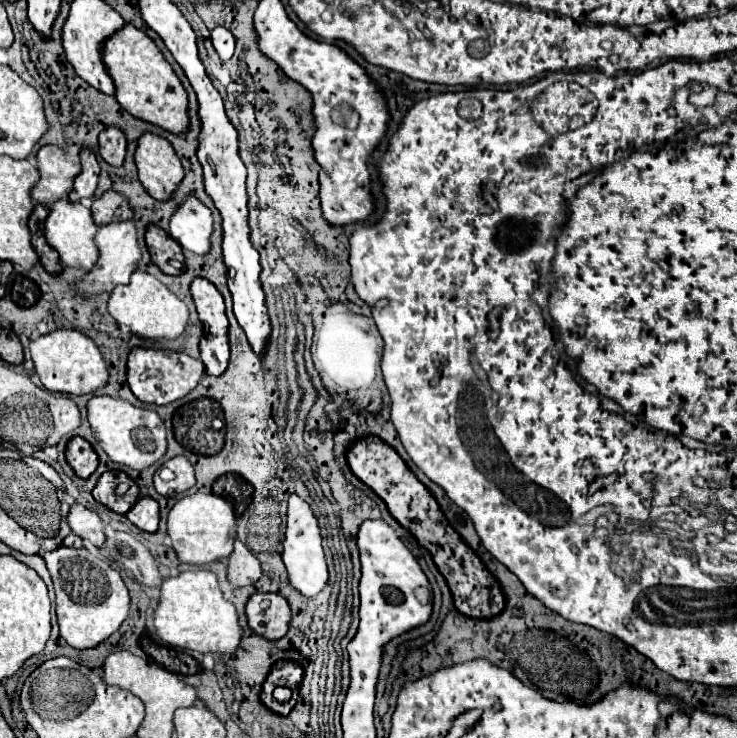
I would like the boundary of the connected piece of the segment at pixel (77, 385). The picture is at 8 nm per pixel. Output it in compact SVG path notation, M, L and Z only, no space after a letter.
M56 330L52 334L40 336L38 340L30 342L30 352L34 360L34 370L42 380L44 388L50 392L84 396L108 384L110 374L98 346L80 330Z

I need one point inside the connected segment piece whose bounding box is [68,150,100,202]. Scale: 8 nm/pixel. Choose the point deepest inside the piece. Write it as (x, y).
(85, 186)

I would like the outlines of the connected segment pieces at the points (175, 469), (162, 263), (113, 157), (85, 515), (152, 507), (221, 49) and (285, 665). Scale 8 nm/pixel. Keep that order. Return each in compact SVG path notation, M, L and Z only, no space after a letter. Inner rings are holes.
M176 456L168 460L156 474L154 474L154 488L158 494L170 498L174 494L182 494L196 484L194 468L184 456Z
M148 226L146 232L146 244L152 254L152 262L170 276L178 276L184 272L184 254L182 246L170 238L168 232L164 232L158 226Z
M116 126L112 128L106 128L102 134L100 134L100 156L112 164L112 166L122 166L124 162L124 156L126 156L126 136L122 130L116 130Z
M74 504L70 508L70 514L68 514L68 524L72 528L74 534L78 534L80 538L84 540L90 540L94 546L102 548L104 542L106 542L106 534L104 534L104 526L102 526L102 520L96 512L80 506L80 504Z
M140 498L126 516L134 526L138 526L144 532L156 532L158 530L160 512L158 512L158 502L152 498Z
M216 26L216 28L212 30L212 36L210 36L210 38L212 38L212 44L214 44L214 48L216 48L216 52L220 54L222 60L232 58L236 38L234 38L234 34L232 34L228 28Z
M278 660L278 662L272 666L272 670L270 670L270 674L268 674L268 678L266 678L264 686L262 686L262 694L260 694L262 702L264 702L272 712L286 716L288 712L292 712L292 708L294 708L294 704L296 704L296 700L298 700L298 688L300 688L302 678L304 678L304 668L302 668L300 662ZM278 686L284 686L284 688L290 688L290 690L292 690L292 698L290 698L286 704L280 704L280 702L274 700L274 696L272 696L274 688L278 688Z

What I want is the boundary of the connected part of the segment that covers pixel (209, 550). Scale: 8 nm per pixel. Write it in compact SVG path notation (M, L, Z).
M190 494L180 498L168 514L168 534L178 558L188 564L208 564L228 558L236 540L234 508L214 494Z

